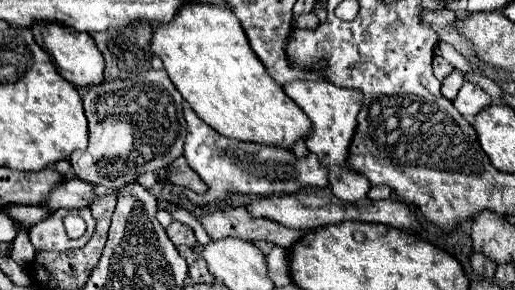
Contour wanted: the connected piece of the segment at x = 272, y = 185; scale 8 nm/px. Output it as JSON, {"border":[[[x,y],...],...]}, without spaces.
{"border":[[[185,106],[187,120],[187,140],[185,140],[185,158],[189,166],[207,182],[209,192],[199,196],[191,190],[185,190],[193,204],[217,204],[225,200],[227,194],[285,194],[297,192],[307,186],[327,186],[327,170],[319,164],[315,154],[309,154],[305,160],[295,158],[293,152],[283,148],[265,148],[263,144],[241,144],[237,140],[217,134],[207,126],[189,106]]]}

